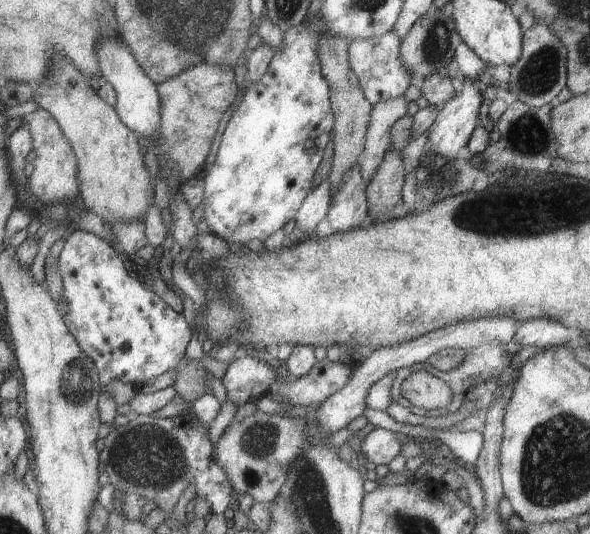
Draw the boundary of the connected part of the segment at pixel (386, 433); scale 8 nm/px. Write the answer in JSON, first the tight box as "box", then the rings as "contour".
{"box":[361,427,403,465],"contour":[[[376,427],[374,431],[361,437],[361,451],[366,455],[367,461],[376,465],[387,465],[400,455],[403,443],[398,441],[392,430]]]}

